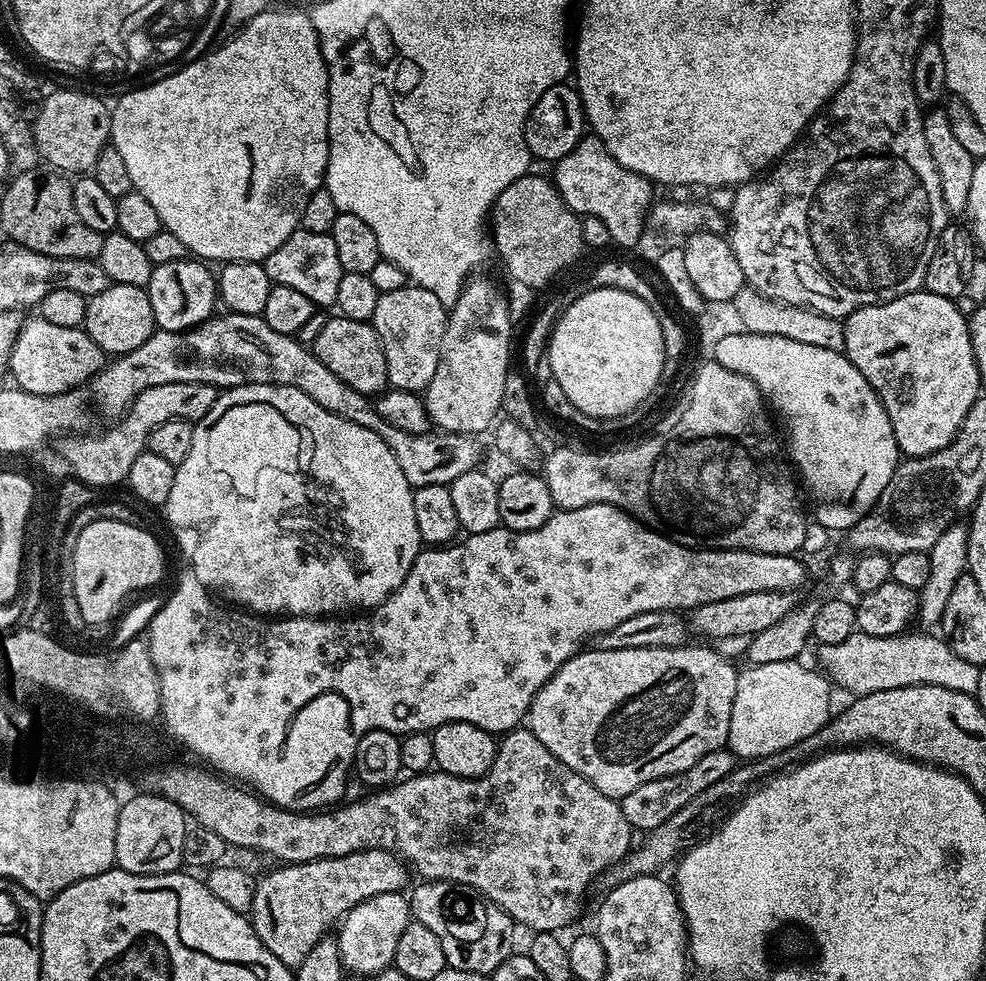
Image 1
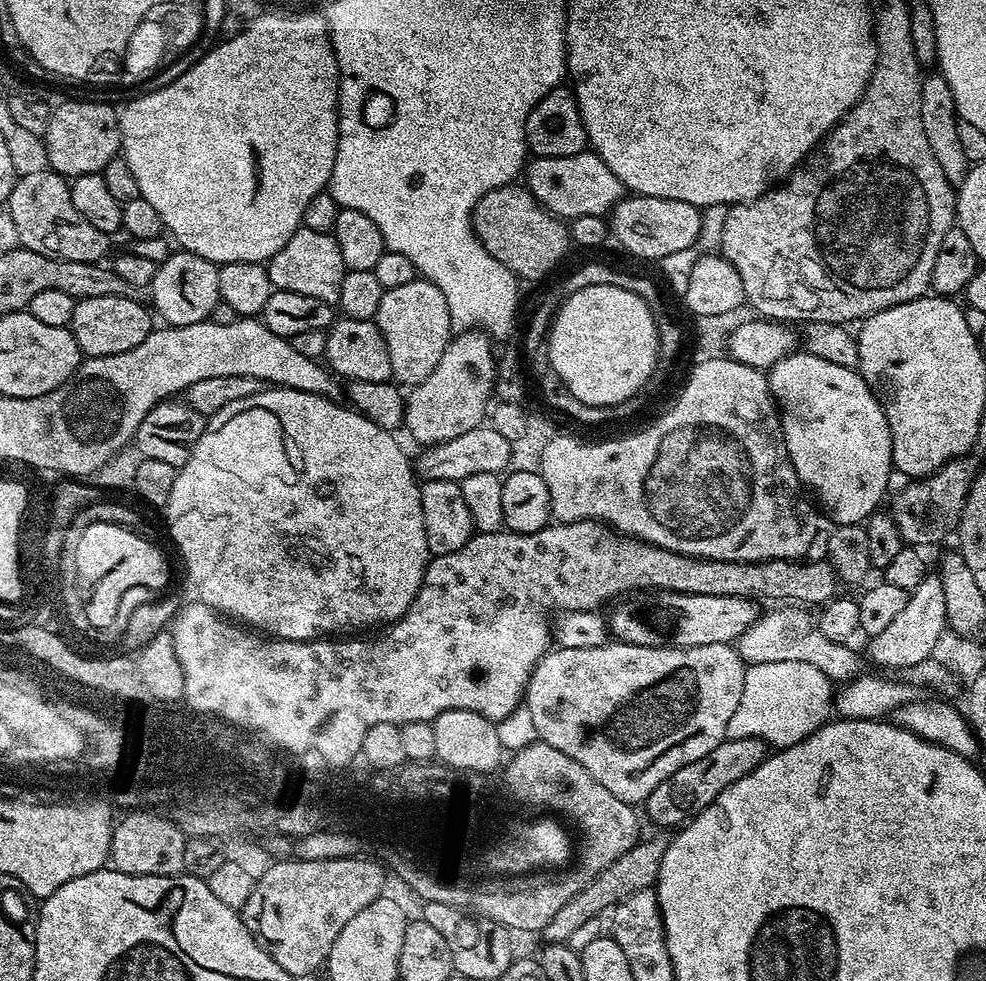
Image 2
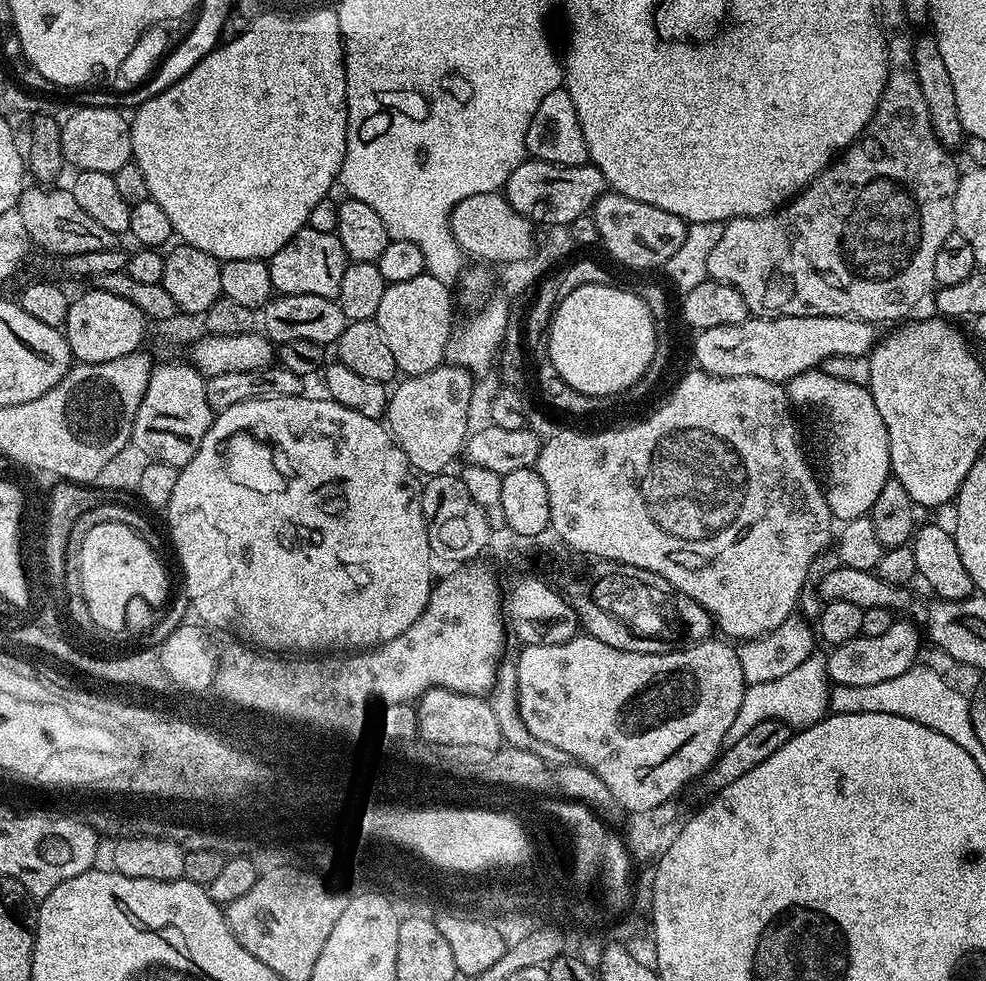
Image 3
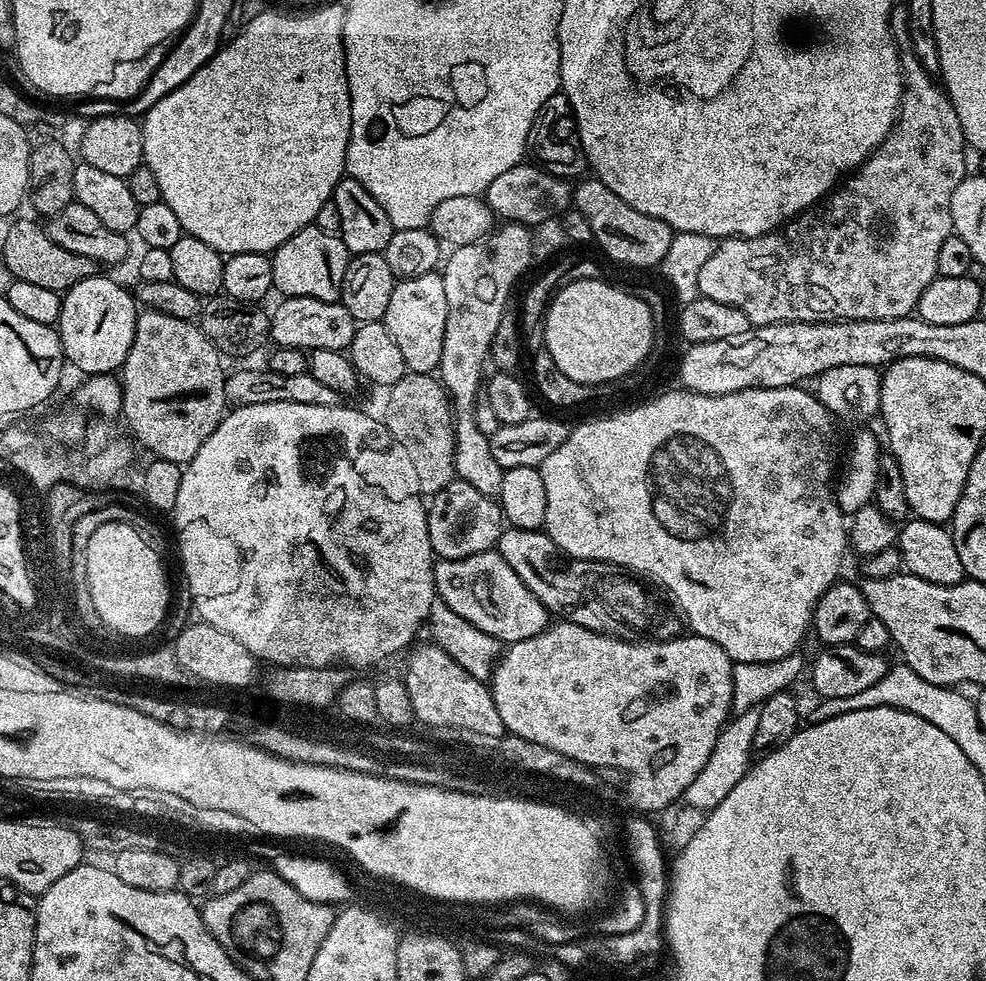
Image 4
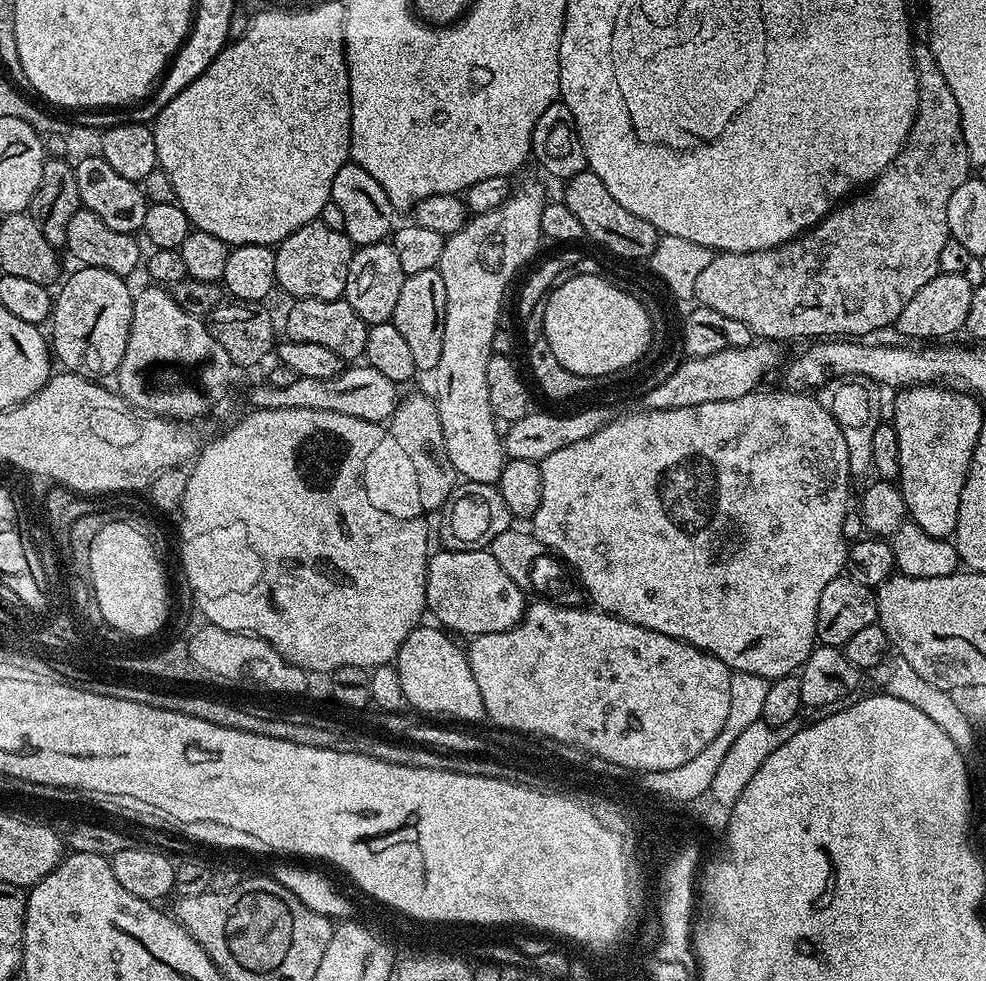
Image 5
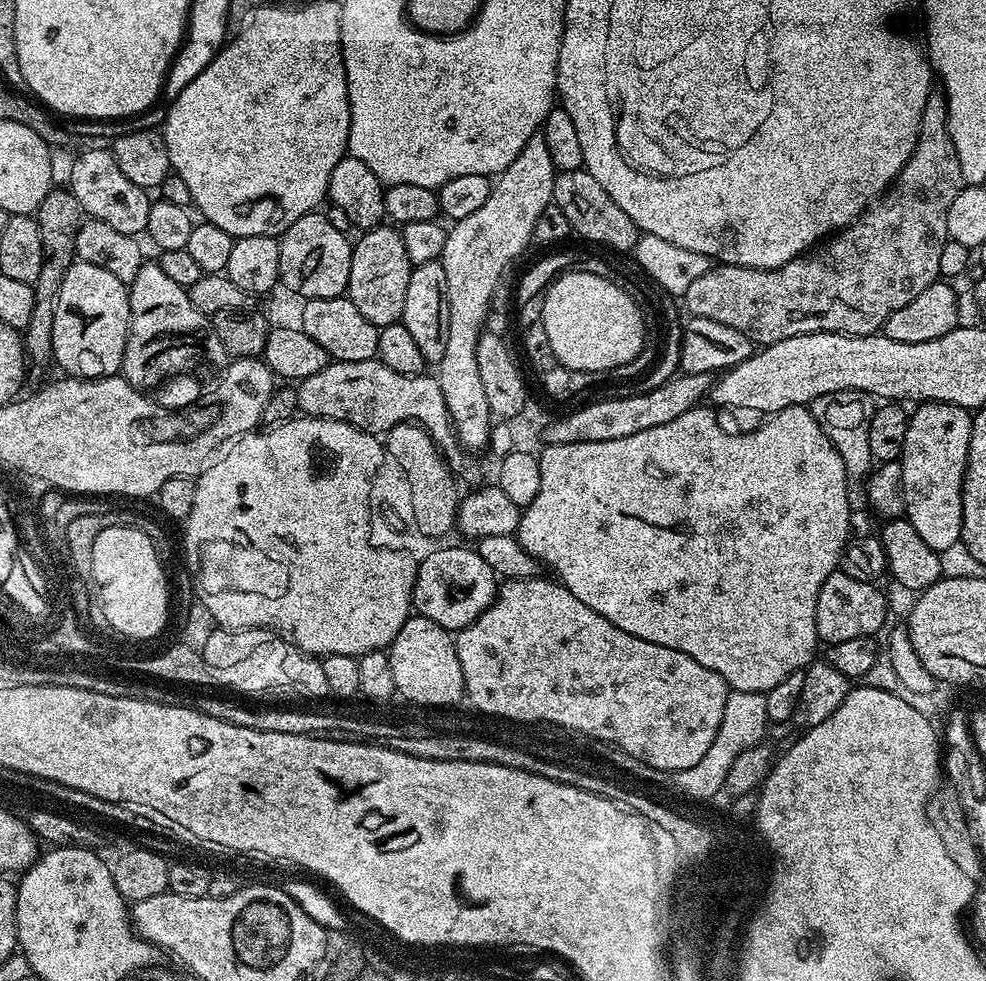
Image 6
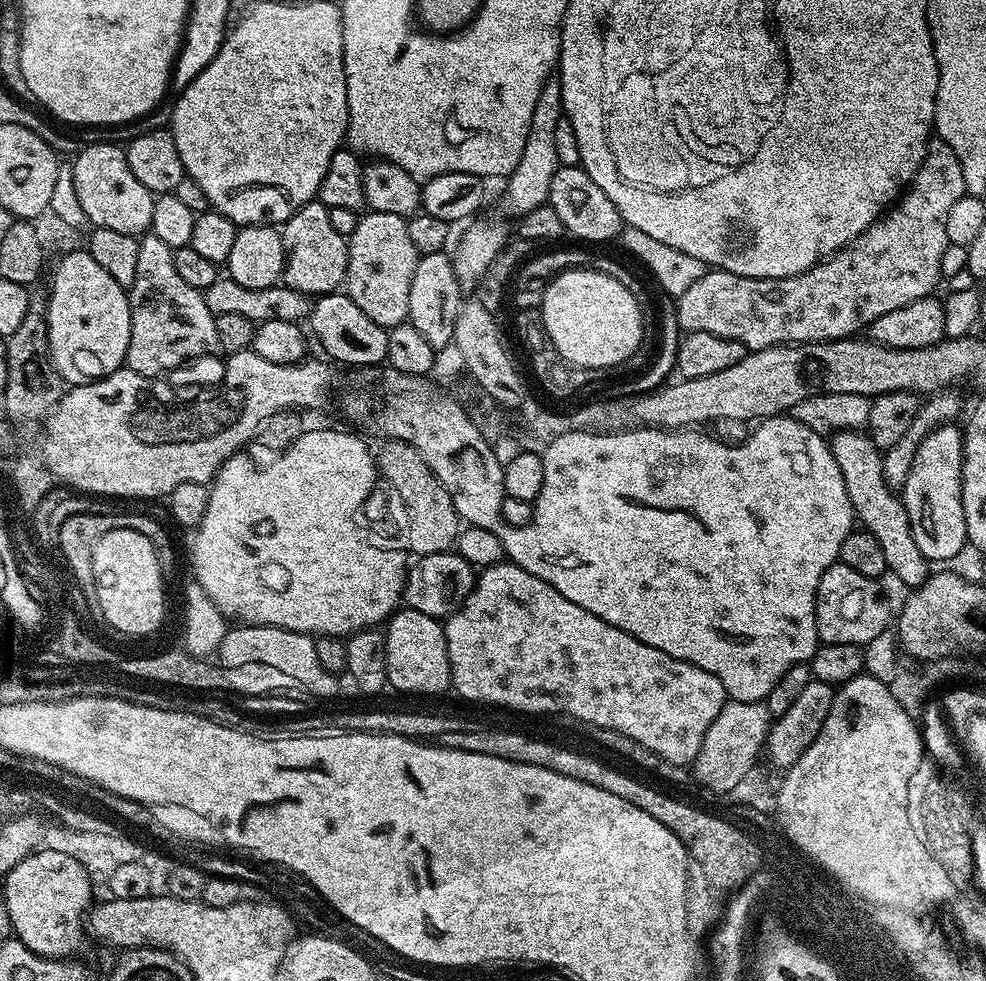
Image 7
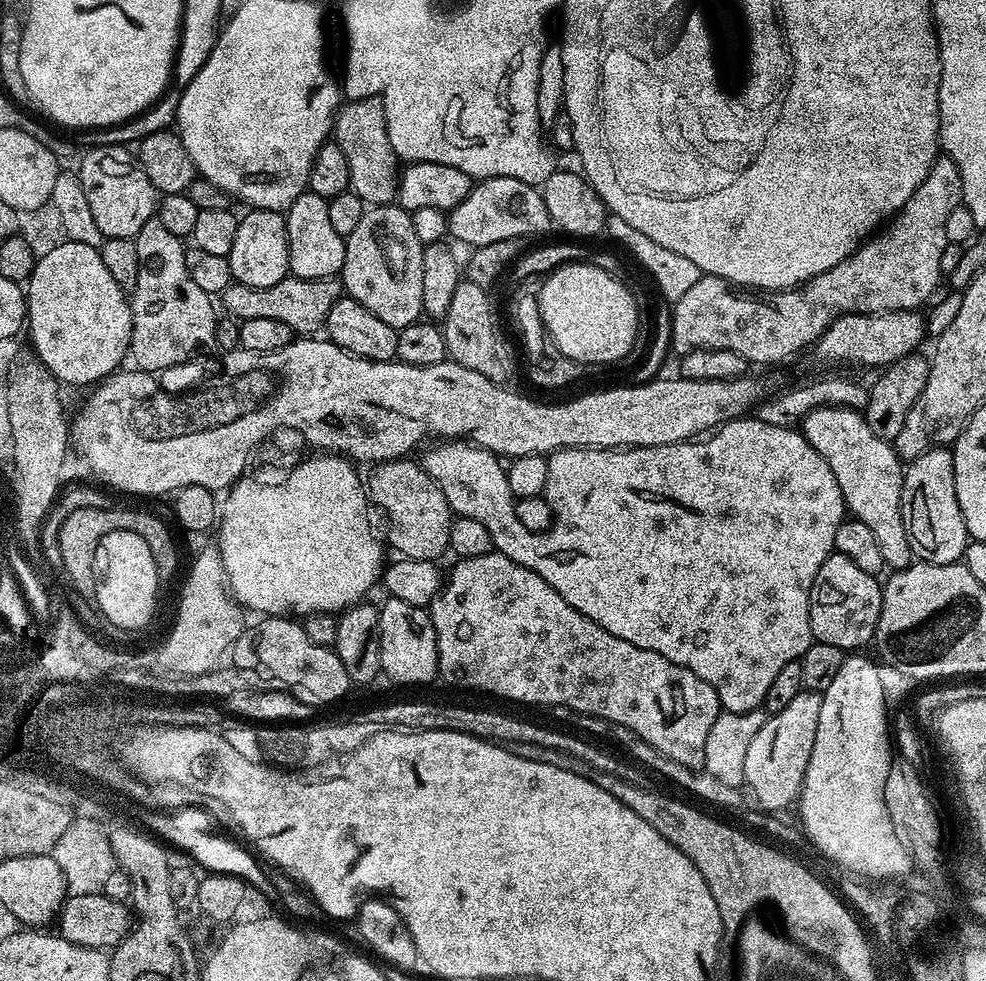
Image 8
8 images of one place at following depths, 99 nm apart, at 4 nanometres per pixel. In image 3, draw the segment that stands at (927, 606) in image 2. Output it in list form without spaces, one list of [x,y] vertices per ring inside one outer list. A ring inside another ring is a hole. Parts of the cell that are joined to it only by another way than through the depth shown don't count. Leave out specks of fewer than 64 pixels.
[[[897,619],[891,626],[890,630],[886,630],[886,634],[878,634],[878,638],[870,638],[869,636],[858,635],[850,638],[850,642],[842,642],[835,645],[831,649],[832,653],[827,653],[826,663],[828,666],[828,678],[833,685],[841,684],[842,686],[871,686],[878,682],[889,681],[898,674],[905,674],[917,663],[916,655],[920,652],[920,636],[922,640],[922,632],[906,621]]]

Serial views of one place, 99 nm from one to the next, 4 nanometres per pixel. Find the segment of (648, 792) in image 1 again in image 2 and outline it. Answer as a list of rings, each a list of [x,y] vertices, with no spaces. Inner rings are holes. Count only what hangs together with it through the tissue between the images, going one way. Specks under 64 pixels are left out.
[[[758,738],[724,739],[706,758],[698,758],[698,762],[690,762],[690,766],[682,766],[682,770],[674,770],[666,782],[658,782],[654,790],[642,802],[643,815],[653,820],[660,828],[679,829],[688,823],[693,816],[697,816],[722,790],[734,786],[738,778],[746,778],[750,770],[754,770],[770,754],[769,745]]]

